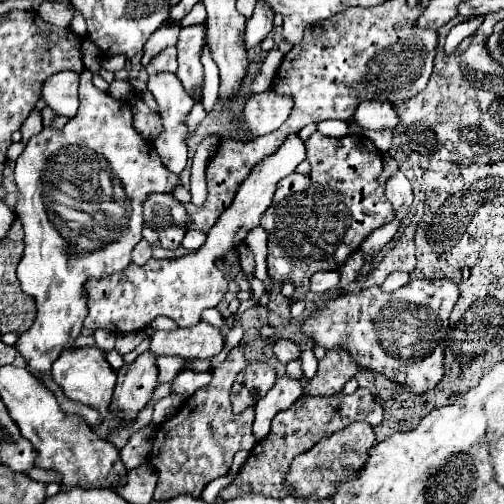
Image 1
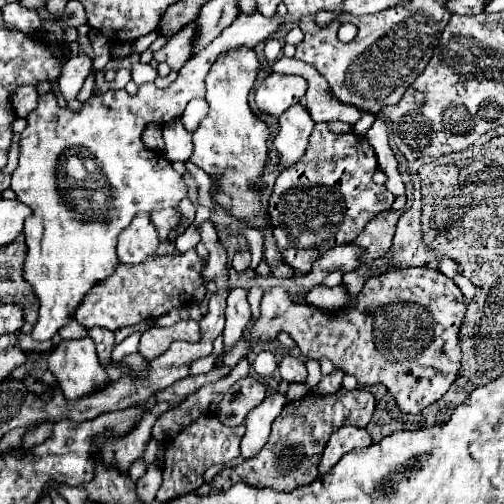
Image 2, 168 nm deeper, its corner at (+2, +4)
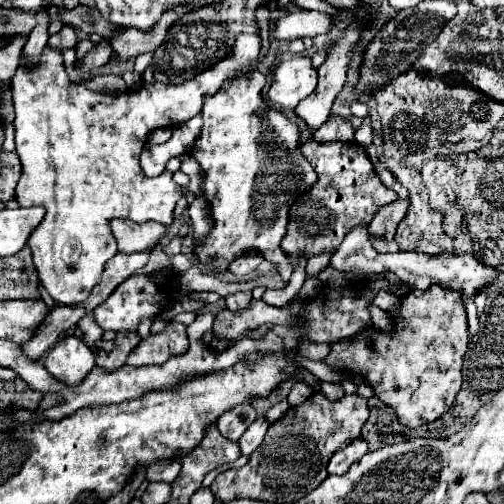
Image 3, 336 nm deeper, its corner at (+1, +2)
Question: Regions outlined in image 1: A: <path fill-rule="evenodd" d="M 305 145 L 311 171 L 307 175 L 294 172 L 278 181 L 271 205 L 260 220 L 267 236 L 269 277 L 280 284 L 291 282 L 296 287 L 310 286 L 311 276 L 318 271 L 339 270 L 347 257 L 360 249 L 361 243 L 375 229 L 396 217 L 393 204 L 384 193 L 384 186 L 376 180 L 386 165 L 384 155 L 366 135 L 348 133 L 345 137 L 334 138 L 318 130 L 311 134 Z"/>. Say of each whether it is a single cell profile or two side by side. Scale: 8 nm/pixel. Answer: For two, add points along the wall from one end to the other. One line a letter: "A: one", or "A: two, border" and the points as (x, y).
A: one

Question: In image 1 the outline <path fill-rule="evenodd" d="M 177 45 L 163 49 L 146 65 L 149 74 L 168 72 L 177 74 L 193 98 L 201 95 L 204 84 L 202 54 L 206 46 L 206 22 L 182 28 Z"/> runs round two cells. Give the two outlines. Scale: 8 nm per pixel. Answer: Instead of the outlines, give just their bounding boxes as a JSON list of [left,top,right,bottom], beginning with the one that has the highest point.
[[176,22,206,98],[146,46,178,74]]

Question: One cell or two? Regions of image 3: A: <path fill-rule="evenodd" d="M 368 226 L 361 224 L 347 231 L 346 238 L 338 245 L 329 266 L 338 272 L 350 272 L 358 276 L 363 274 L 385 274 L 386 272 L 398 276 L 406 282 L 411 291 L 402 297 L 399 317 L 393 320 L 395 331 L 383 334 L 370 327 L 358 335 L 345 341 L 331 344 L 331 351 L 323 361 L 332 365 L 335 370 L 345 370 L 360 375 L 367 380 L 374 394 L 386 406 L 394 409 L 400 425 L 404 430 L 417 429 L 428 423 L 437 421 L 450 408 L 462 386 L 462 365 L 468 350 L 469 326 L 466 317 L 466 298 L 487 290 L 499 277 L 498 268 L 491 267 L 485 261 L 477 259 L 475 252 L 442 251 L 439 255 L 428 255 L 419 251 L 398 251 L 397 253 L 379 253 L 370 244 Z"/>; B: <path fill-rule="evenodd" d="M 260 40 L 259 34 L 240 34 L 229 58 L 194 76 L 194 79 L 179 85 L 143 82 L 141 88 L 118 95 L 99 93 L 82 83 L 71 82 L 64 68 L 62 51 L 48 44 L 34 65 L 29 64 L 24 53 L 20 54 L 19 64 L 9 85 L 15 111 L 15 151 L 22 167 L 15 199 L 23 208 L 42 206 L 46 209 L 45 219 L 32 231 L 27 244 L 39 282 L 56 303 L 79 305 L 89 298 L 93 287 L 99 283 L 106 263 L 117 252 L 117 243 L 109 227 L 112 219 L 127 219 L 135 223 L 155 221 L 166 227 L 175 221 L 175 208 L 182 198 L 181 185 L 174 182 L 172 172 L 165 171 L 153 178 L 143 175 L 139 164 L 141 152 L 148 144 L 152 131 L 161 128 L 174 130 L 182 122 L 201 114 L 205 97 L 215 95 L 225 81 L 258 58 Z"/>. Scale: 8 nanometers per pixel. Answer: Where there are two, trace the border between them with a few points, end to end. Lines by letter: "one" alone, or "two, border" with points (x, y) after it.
A: two, border (411, 290), (426, 290), (431, 285), (439, 285), (444, 289), (453, 289), (465, 302)
B: one

